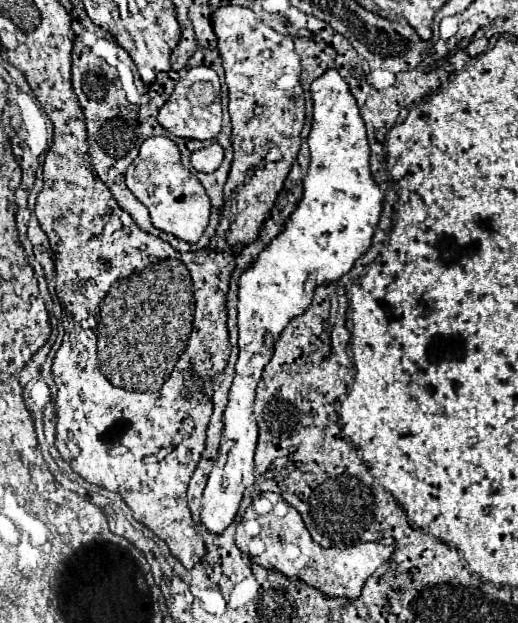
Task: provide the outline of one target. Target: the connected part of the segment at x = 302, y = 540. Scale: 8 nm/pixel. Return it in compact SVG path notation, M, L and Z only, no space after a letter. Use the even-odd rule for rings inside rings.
M260 493L246 509L242 521L238 523L236 527L236 547L246 553L254 563L266 567L266 569L274 569L274 571L280 571L282 575L286 577L292 577L292 579L302 579L306 581L308 585L320 589L326 597L348 597L348 599L354 599L358 597L358 591L362 589L364 581L382 565L386 563L392 553L396 551L394 547L394 539L380 539L380 541L372 541L372 543L358 543L354 547L332 547L332 549L322 549L318 543L312 541L310 533L306 531L304 523L302 523L302 517L300 513L288 505L278 493ZM304 567L310 567L310 571L304 571Z

